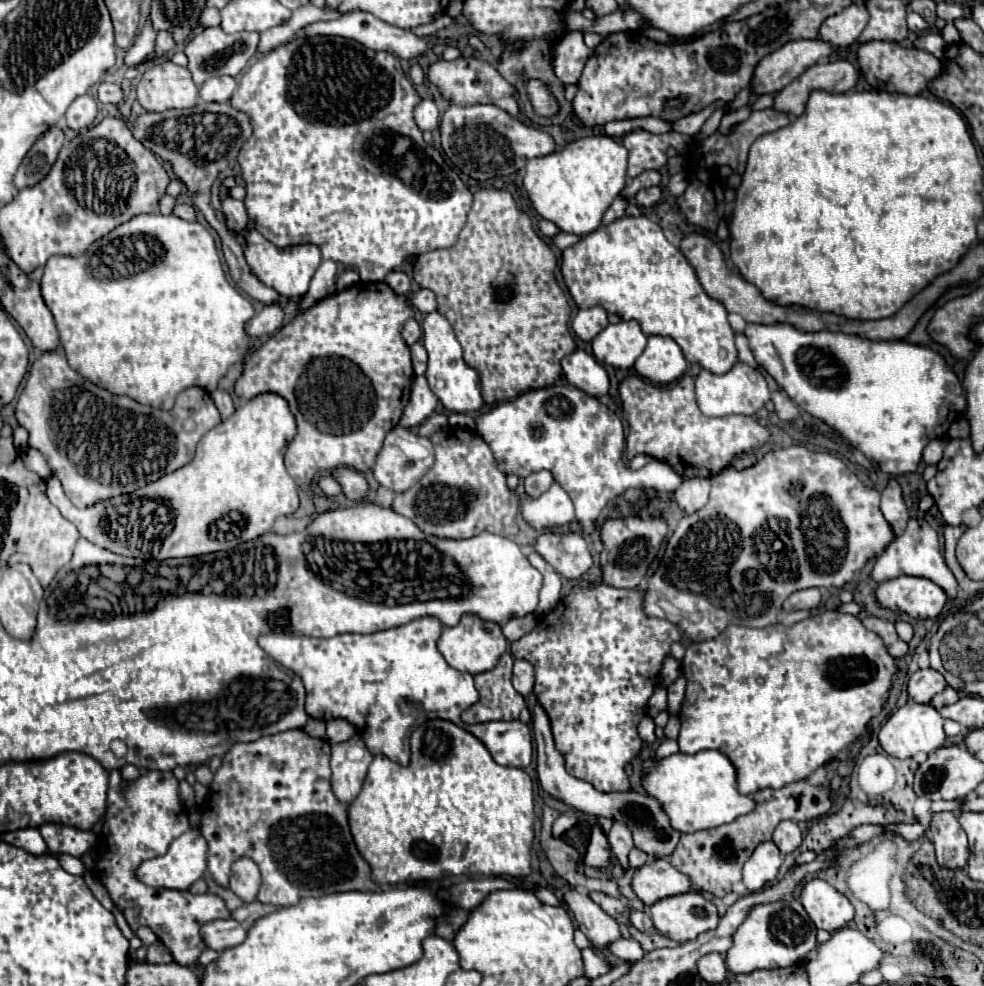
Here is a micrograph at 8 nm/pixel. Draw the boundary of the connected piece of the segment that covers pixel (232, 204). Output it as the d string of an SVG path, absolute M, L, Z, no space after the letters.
M231 196L223 198L223 214L225 214L225 224L231 232L239 234L247 228L249 224L249 216L245 210L245 204L241 200L235 200Z

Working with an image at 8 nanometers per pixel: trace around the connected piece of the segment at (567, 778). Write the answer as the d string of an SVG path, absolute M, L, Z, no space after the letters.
M539 704L533 710L533 734L535 734L535 742L537 742L537 774L539 774L539 780L541 780L541 786L543 786L545 792L549 792L553 798L565 802L567 806L571 806L579 812L593 814L593 816L603 816L603 818L609 818L613 822L625 824L633 834L635 848L645 852L651 860L661 860L661 858L667 858L667 856L673 854L675 846L679 844L681 832L671 828L667 814L661 810L661 806L655 798L651 798L643 792L637 792L633 788L627 790L627 792L611 792L611 794L599 792L589 782L571 776L565 770L563 756L555 748L549 716L543 710L543 706L539 706Z

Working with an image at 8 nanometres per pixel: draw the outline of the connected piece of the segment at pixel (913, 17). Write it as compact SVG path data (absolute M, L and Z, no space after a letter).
M911 12L907 16L907 24L909 24L909 30L915 30L915 32L923 32L923 30L929 30L929 24L925 18L921 18L919 14Z

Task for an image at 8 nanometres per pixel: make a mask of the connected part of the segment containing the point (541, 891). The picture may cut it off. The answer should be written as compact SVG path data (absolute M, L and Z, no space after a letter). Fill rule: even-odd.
M535 886L535 896L543 902L543 904L551 904L551 906L557 906L559 900L557 896L549 890L549 888L543 888L543 886Z

